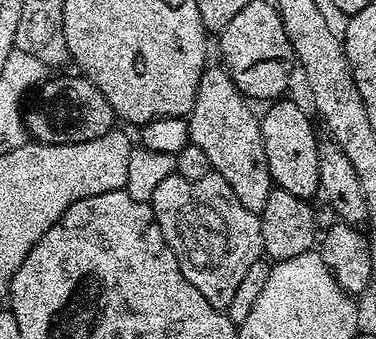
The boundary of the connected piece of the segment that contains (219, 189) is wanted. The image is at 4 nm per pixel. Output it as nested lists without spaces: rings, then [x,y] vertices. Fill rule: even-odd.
[[[212,171],[203,175],[203,179],[183,179],[176,175],[163,179],[151,204],[155,219],[163,231],[163,239],[167,239],[171,251],[175,251],[179,267],[183,275],[187,275],[187,283],[191,283],[191,287],[195,287],[195,291],[199,291],[199,295],[211,303],[211,307],[228,310],[243,274],[251,268],[251,263],[262,260],[260,216],[247,211],[247,207],[239,203],[235,191],[231,191],[227,179]]]

